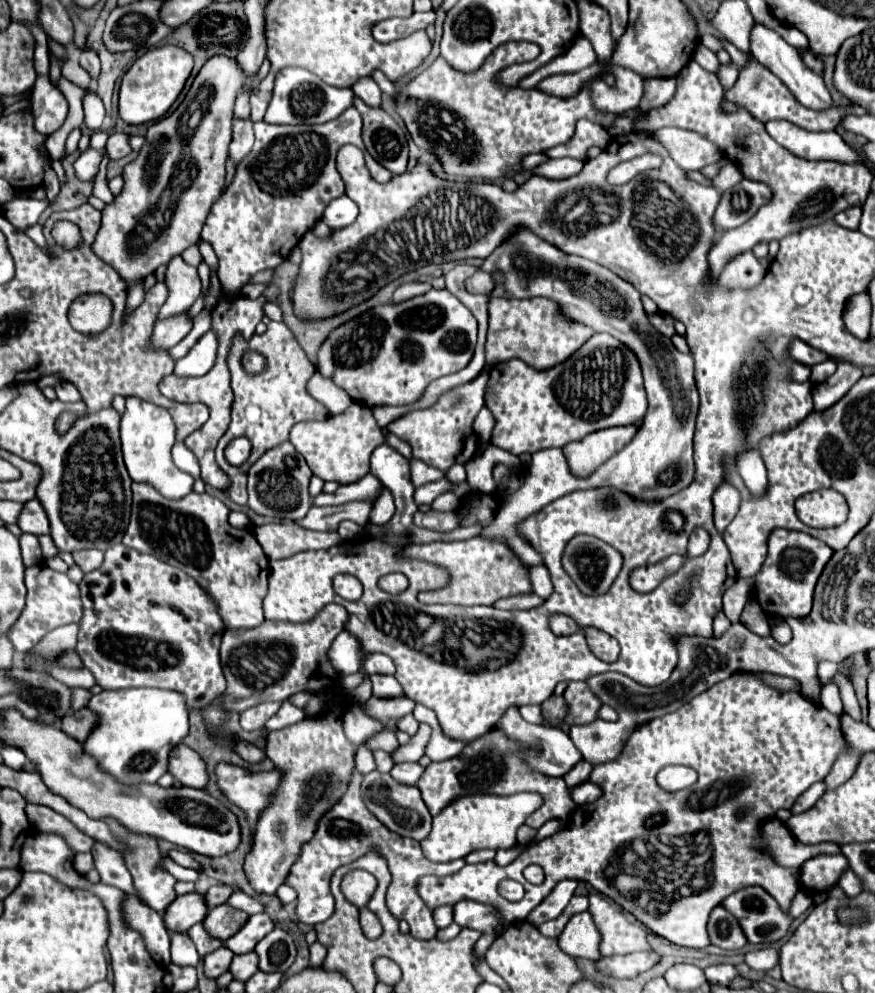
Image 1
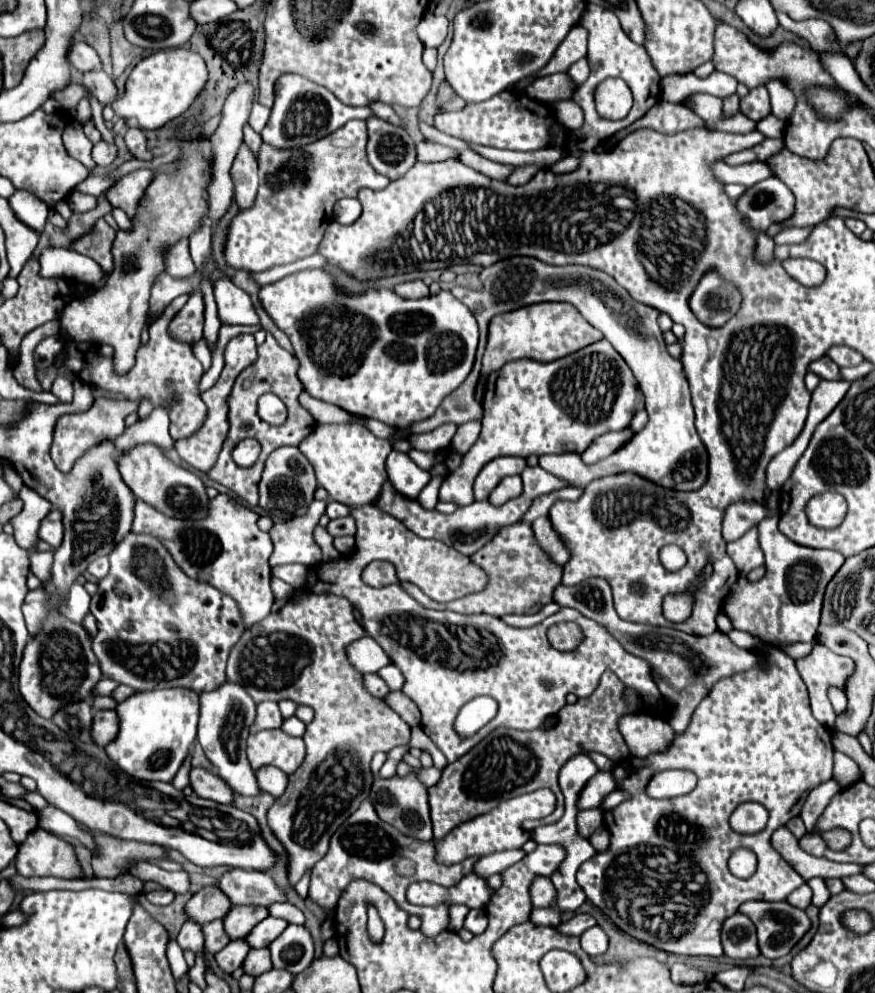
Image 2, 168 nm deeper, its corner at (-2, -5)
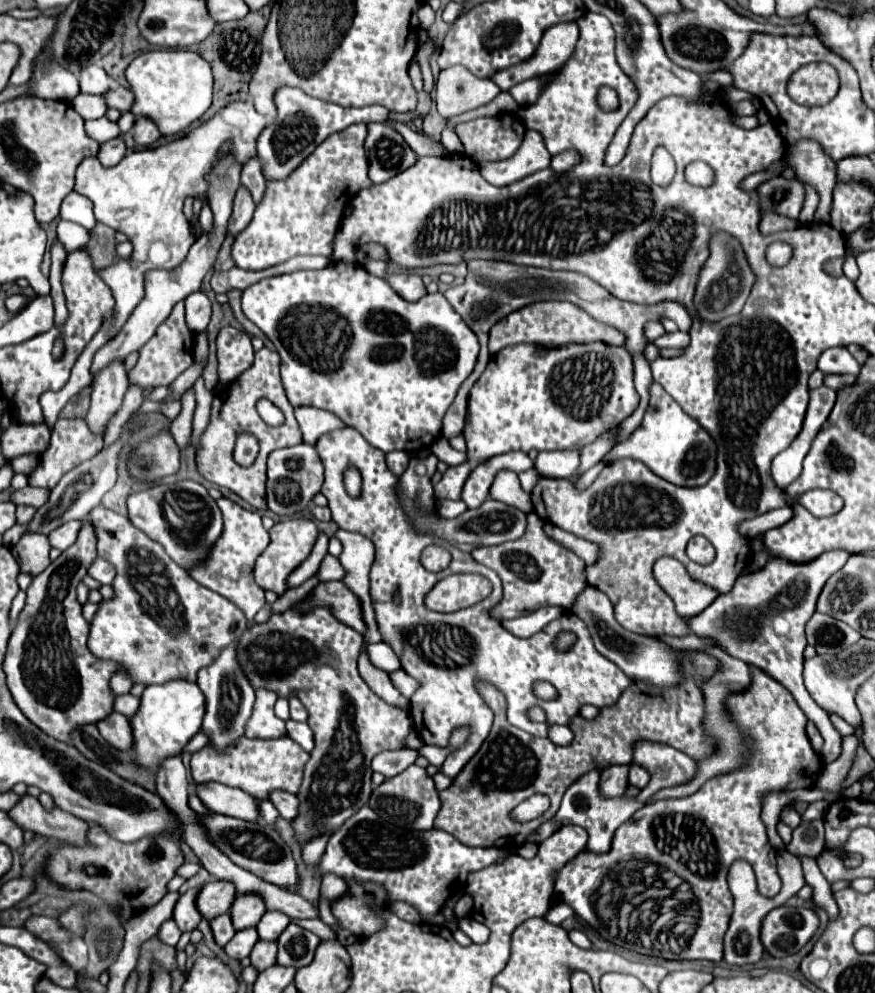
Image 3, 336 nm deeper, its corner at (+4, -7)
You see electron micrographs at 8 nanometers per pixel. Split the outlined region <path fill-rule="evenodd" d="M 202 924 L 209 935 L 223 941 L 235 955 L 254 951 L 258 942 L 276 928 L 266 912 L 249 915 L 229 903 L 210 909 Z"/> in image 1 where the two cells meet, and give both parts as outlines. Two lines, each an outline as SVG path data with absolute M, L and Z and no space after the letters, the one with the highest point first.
M225 903L210 909L202 924L209 935L225 943L230 936L234 936L247 923L249 914Z
M266 913L252 914L247 923L234 936L225 940L224 945L235 955L254 951L260 940L276 928L273 919Z

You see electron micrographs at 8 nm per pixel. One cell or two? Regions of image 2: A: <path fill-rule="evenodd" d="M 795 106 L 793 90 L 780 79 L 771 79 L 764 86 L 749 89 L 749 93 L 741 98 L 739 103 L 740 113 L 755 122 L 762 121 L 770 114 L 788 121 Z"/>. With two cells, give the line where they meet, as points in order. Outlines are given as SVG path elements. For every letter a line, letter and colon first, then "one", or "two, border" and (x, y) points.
A: two, border (763, 86), (769, 95), (772, 113)

